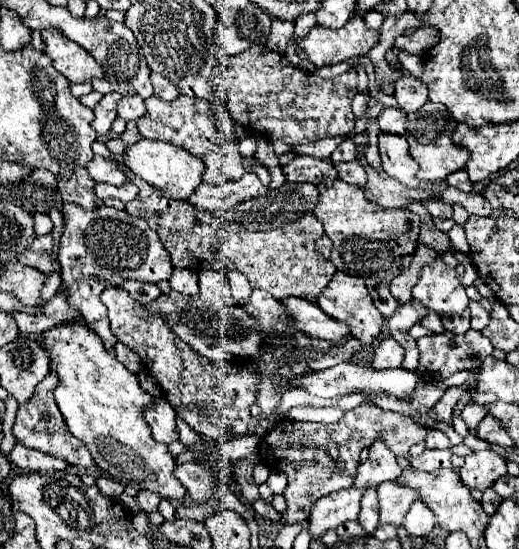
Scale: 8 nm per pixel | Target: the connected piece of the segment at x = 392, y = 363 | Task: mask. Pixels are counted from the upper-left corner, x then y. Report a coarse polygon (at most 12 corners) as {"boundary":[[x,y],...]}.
{"boundary":[[384,335],[374,349],[374,369],[400,367],[404,349]]}

